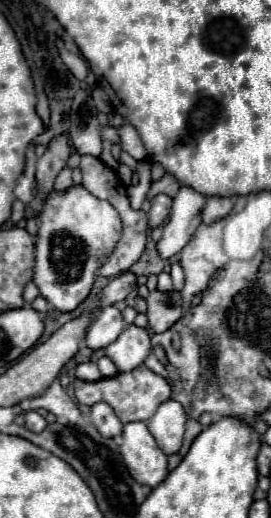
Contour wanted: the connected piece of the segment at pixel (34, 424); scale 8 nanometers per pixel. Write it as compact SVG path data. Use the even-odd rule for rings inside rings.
M28 411L28 413L26 413L24 423L26 423L26 427L28 427L30 431L34 431L34 433L44 431L44 427L48 425L48 423L46 423L46 419L42 417L42 413L36 413L36 411Z

